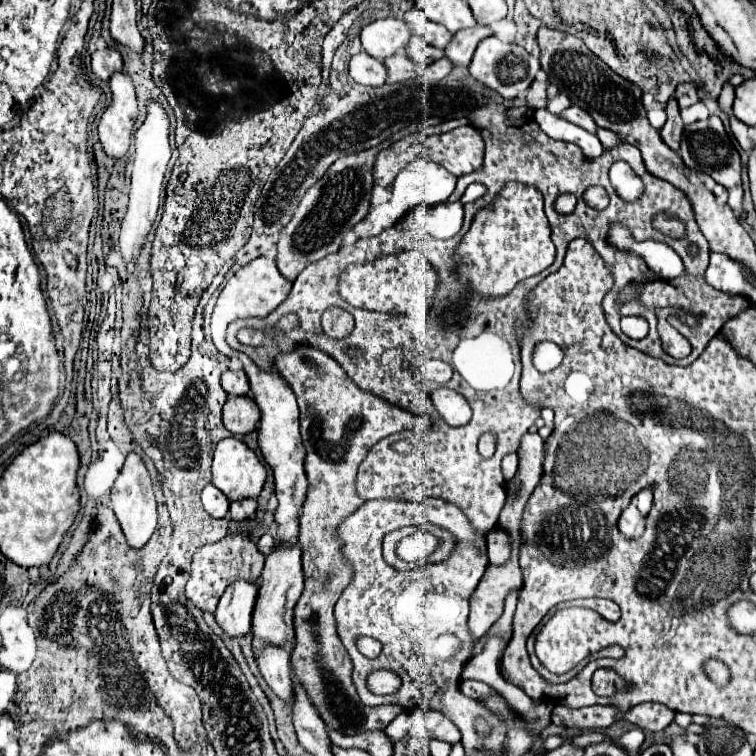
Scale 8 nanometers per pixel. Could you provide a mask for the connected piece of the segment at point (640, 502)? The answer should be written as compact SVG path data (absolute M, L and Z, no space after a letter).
M647 485L647 487L637 495L637 509L639 509L641 513L649 513L651 501L653 501L653 485Z

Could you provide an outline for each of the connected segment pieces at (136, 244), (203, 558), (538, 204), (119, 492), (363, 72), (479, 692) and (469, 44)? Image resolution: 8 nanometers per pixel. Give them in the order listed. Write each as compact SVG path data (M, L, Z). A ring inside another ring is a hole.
M155 97L147 99L147 117L143 125L135 131L135 159L133 159L133 175L131 175L131 195L129 195L129 209L125 213L125 219L121 223L121 237L119 247L123 253L125 263L131 263L137 259L145 237L151 229L151 223L155 221L157 207L159 207L159 193L163 185L163 175L167 171L167 163L171 159L171 147L169 147L169 115L163 109L161 101Z
M249 533L227 535L227 537L223 537L217 543L203 545L193 555L193 561L191 561L191 577L189 577L187 587L185 587L185 597L197 609L215 613L217 601L219 601L219 597L221 597L221 593L225 591L227 585L231 585L233 581L239 581L239 579L259 581L261 571L263 571L263 561L265 561L265 557L257 551L257 547L251 541L251 535Z
M507 183L507 187L501 191L501 197L495 197L495 205L481 209L467 235L463 237L459 245L459 261L461 261L461 277L467 279L467 285L485 295L485 297L497 297L507 295L521 279L539 275L543 269L547 269L555 261L555 245L551 241L551 229L549 221L543 213L543 197L537 189L523 183Z
M133 451L127 455L125 465L119 471L119 477L115 479L115 485L111 489L111 503L113 503L113 513L127 537L127 543L135 549L143 547L151 539L155 525L157 525L157 503L155 503L151 475L149 475L143 459Z
M365 51L357 53L351 57L351 63L349 63L349 75L361 83L361 85L369 85L369 87L379 87L385 83L385 77L387 77L387 69L385 65L367 55Z
M470 679L461 681L459 689L462 694L474 699L479 699L479 697L483 695L496 693L496 691L487 684Z
M475 25L471 29L461 29L449 41L449 45L445 49L445 55L449 57L449 61L453 65L467 67L469 61L473 59L473 53L475 53L479 41L489 37L489 35L493 35L493 31L489 27L481 27L481 25Z

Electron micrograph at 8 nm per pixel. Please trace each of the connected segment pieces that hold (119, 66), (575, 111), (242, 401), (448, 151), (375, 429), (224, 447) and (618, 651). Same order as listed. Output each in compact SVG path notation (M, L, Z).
M103 49L103 51L95 51L91 55L91 63L93 63L93 73L101 79L101 81L109 81L113 73L123 71L123 61L117 49Z
M571 105L569 109L565 109L563 113L559 113L559 117L567 119L567 121L571 121L571 123L583 127L583 129L589 129L589 131L595 131L597 129L597 125L591 119L591 115L587 111L583 111L581 107L577 107L577 105Z
M227 397L227 403L223 405L223 423L231 433L251 433L259 427L259 421L261 411L253 397Z
M471 125L457 127L457 129L453 129L449 133L441 133L441 135L429 135L429 137L425 137L421 133L413 133L379 153L377 163L375 163L375 183L381 187L387 187L393 181L393 177L403 169L403 163L415 161L417 157L425 157L429 161L435 161L435 163L443 165L453 175L467 175L483 165L483 153L485 153L485 141L477 133L477 129L473 129Z
M299 347L289 355L277 357L277 369L281 377L293 389L299 411L301 411L301 437L307 449L305 473L309 479L307 501L301 513L299 543L303 549L303 573L305 589L295 607L295 637L297 643L291 653L291 665L295 679L307 691L315 709L329 729L345 735L381 731L385 729L403 709L373 709L365 707L351 681L351 657L335 631L333 605L341 591L351 581L351 567L341 557L341 543L335 537L337 525L343 517L351 515L363 499L357 497L353 481L357 465L365 459L369 449L391 433L403 429L429 431L429 415L407 413L381 397L361 391L335 359L321 353L315 347Z
M229 437L217 443L213 457L213 483L229 497L229 501L259 497L265 477L265 465L243 441Z
M609 645L609 647L605 647L605 649L597 651L597 653L593 653L593 659L599 659L599 657L611 657L611 659L619 659L623 653L625 653L625 651L623 651L623 647L619 647L619 645Z

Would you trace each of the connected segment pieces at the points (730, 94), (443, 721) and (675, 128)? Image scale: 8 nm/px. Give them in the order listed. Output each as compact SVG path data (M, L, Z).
M727 81L725 85L723 85L723 91L721 91L721 95L719 95L719 107L721 107L721 111L723 113L731 113L731 105L733 105L733 99L735 99L735 87Z
M427 711L425 721L427 721L427 735L431 739L441 739L441 741L447 741L447 743L457 743L461 739L461 733L439 711Z
M671 97L669 103L667 103L667 123L661 129L661 137L671 149L677 151L679 141L681 141L681 133L683 133L683 121L681 121L681 115L679 115L679 105Z

